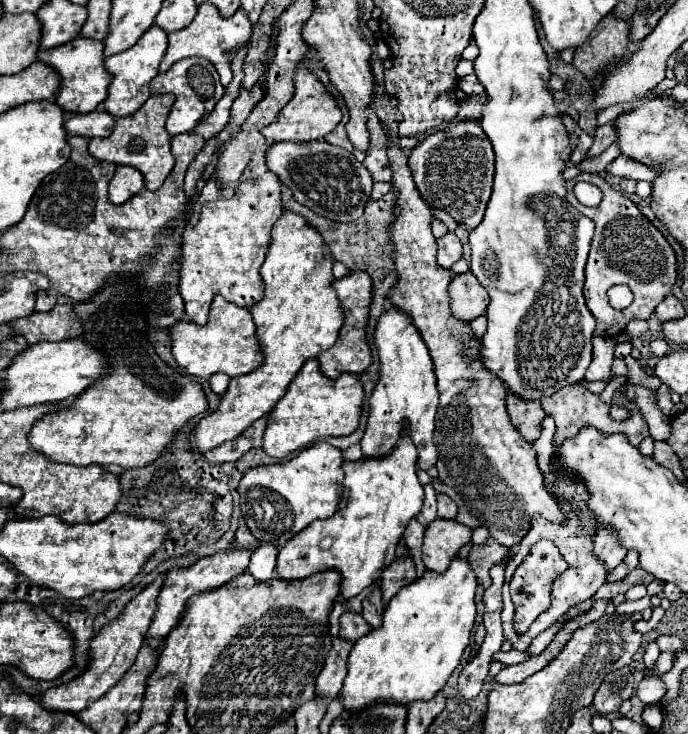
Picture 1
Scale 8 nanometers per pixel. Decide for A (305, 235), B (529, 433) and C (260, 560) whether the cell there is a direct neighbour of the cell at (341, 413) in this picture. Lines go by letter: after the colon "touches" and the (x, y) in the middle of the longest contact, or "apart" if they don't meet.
A: touches (289, 384)
B: apart
C: apart

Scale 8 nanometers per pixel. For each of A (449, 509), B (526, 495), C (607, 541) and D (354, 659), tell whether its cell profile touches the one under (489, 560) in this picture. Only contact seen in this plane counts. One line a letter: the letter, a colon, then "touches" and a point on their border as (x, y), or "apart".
A: apart
B: touches (499, 543)
C: apart
D: touches (473, 571)

